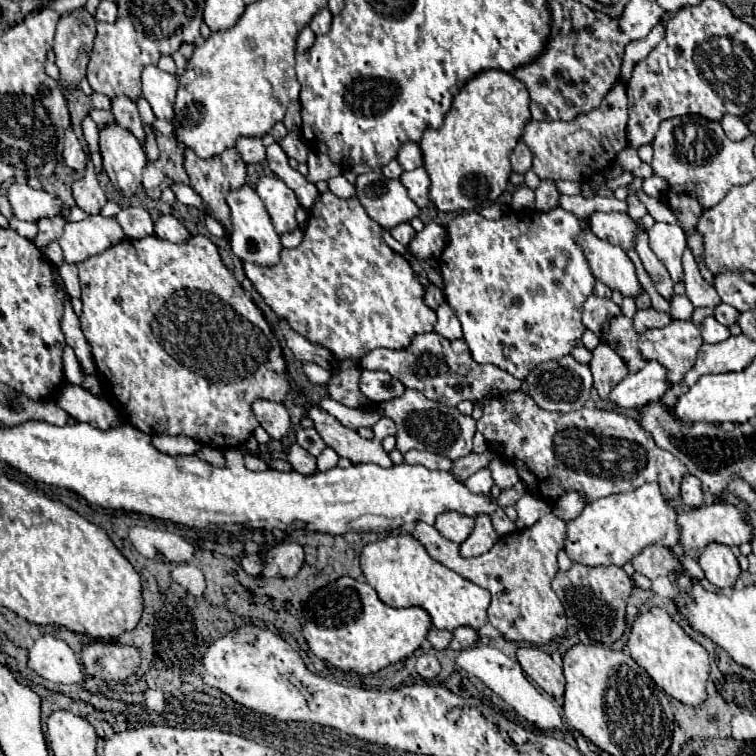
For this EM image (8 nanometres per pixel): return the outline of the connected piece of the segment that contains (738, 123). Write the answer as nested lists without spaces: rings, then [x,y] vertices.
[[[724,115],[720,119],[720,125],[722,125],[724,133],[728,135],[728,139],[732,139],[732,141],[742,141],[744,137],[750,135],[750,131],[744,125],[744,121],[740,117],[736,117],[736,115]]]

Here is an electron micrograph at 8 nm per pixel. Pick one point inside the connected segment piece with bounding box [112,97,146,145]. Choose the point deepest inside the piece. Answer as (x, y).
(125, 112)

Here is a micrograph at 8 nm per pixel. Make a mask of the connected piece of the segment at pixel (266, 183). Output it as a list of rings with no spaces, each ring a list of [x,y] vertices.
[[[260,177],[256,185],[268,215],[272,217],[276,233],[284,235],[296,229],[296,209],[300,207],[294,191],[278,177]]]

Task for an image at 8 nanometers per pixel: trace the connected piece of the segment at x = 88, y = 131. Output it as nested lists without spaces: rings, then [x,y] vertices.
[[[86,117],[84,123],[82,123],[82,129],[84,129],[86,141],[88,141],[89,153],[92,154],[98,149],[98,129],[96,129],[96,123],[90,117]]]

